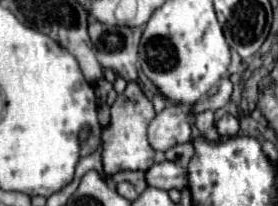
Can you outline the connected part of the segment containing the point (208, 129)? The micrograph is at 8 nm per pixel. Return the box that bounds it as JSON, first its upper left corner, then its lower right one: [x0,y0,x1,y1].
[194,111,220,141]

